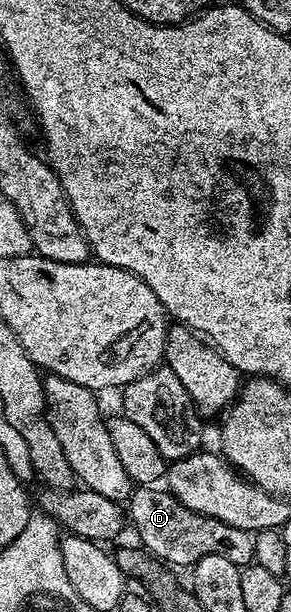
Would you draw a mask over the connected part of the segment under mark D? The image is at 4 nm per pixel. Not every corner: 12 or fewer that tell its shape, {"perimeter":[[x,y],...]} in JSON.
{"perimeter":[[168,489],[127,499],[136,541],[158,562],[253,562],[250,531],[191,512]]}

